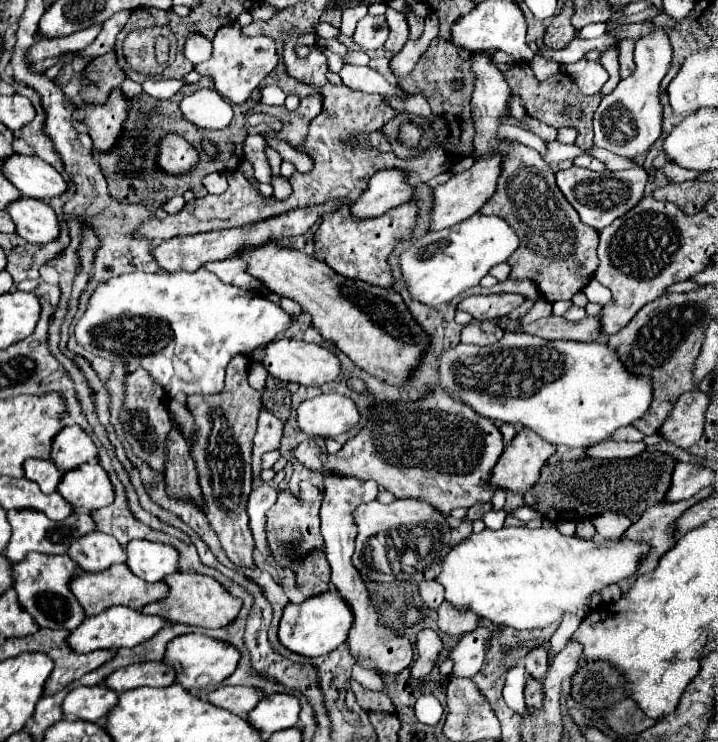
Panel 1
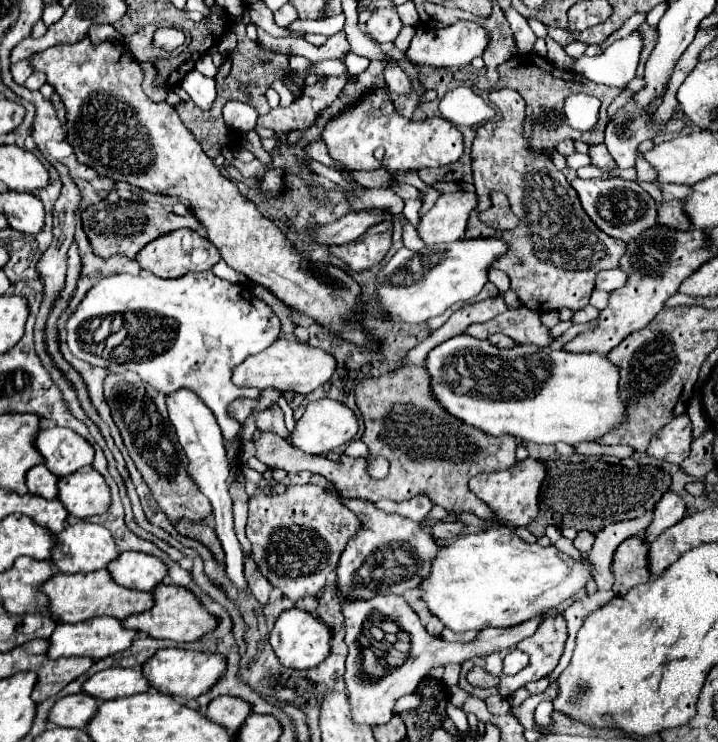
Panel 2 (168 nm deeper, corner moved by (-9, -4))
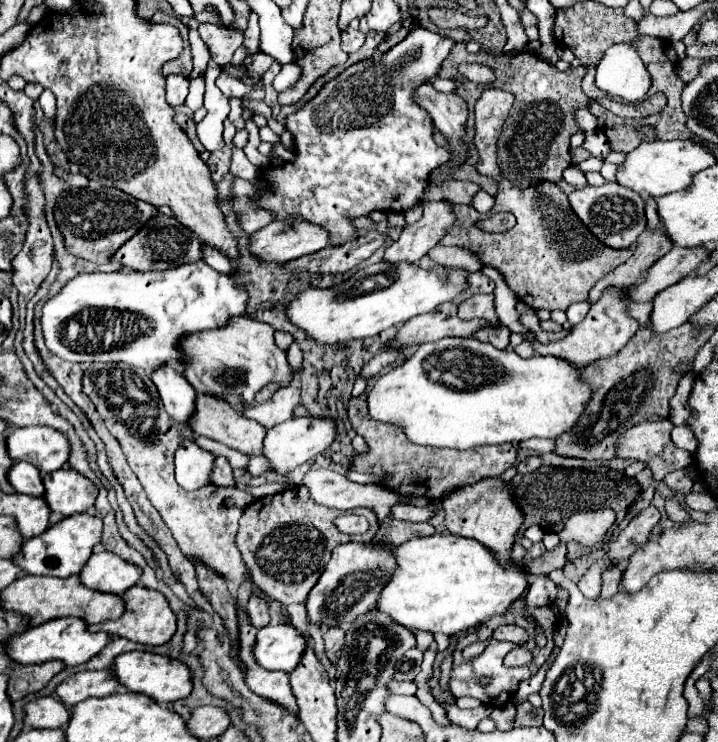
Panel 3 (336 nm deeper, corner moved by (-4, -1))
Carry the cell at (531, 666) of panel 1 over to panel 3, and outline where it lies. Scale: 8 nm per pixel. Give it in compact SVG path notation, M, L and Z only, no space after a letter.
M530 702L516 704L514 726L542 726L542 708L534 708Z

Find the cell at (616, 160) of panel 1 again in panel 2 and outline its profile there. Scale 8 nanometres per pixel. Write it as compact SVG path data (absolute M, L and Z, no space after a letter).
M657 184L663 196L672 196L676 199L682 199L692 192L691 186L678 184Z

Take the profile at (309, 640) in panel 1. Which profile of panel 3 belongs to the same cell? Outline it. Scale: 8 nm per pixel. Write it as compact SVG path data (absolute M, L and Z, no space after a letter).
M270 624L268 628L260 628L252 648L256 664L266 670L282 672L292 672L292 668L296 668L300 652L304 652L304 640L300 640L300 632L288 628L288 624Z

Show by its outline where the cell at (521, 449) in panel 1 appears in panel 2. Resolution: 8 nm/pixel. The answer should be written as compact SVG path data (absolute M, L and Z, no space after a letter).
M527 457L523 461L517 461L511 469L475 475L469 481L469 487L479 499L483 499L493 509L495 519L499 519L499 523L509 523L513 527L523 527L537 517L539 489L545 481L545 475L547 475L547 465L541 459Z

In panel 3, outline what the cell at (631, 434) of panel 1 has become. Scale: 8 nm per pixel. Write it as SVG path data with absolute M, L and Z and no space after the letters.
M530 456L518 465L518 473L525 474L536 471L542 465L539 456Z

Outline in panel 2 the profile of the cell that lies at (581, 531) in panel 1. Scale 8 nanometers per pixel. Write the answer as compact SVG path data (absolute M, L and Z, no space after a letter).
M579 531L573 545L583 553L583 555L589 555L591 553L591 547L593 547L593 541L595 541L595 535L591 531Z

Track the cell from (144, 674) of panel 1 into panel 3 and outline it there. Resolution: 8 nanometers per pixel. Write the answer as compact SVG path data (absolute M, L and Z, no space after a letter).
M96 670L96 672L76 672L64 682L60 682L54 690L54 696L64 706L74 706L86 698L102 698L114 692L120 692L120 682L110 674L110 670Z

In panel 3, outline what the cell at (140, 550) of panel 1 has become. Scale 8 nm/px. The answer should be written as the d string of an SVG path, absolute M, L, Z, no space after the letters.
M110 552L92 554L78 574L80 582L86 588L94 588L98 592L108 592L108 594L126 592L138 582L140 576L142 576L140 568L112 556Z

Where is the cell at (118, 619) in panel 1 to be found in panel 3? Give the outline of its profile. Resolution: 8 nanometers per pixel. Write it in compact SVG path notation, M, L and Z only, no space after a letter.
M60 618L60 620L48 620L40 626L24 630L18 636L12 636L10 640L6 640L4 648L6 654L18 664L42 664L50 660L62 660L64 666L78 666L96 656L96 652L100 652L104 644L108 644L108 634L104 632L92 634L88 632L88 626L84 622L76 618Z

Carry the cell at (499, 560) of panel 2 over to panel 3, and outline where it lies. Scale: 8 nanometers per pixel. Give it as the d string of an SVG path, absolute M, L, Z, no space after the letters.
M432 534L426 538L412 538L400 546L394 546L392 554L396 558L396 570L392 572L388 584L382 588L376 608L408 630L444 632L454 636L464 628L482 624L496 614L504 614L508 606L520 598L528 584L528 574L520 566L502 564L482 544L462 536Z

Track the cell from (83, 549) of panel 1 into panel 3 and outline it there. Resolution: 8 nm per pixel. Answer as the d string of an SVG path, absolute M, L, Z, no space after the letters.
M88 512L72 514L52 524L40 536L24 540L20 546L20 552L14 554L10 560L26 574L46 574L46 576L68 578L72 574L78 574L80 568L84 566L84 560L92 556L92 548L100 544L100 532L102 532L102 524L96 516L90 516Z

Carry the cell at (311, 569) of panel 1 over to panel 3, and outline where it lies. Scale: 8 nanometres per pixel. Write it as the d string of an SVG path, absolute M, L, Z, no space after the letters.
M330 628L323 636L324 646L328 652L328 660L336 666L336 654L342 650L345 642L345 632L342 628Z

